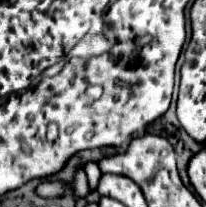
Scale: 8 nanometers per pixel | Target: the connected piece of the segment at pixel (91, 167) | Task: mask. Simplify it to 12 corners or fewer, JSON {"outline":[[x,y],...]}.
{"outline":[[86,162],[84,170],[90,180],[90,188],[96,190],[100,180],[98,162]]}

